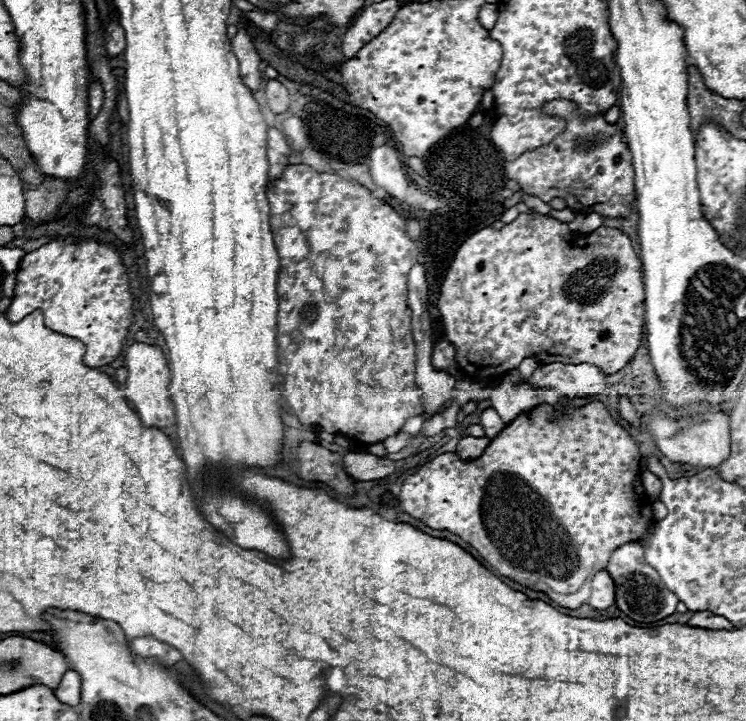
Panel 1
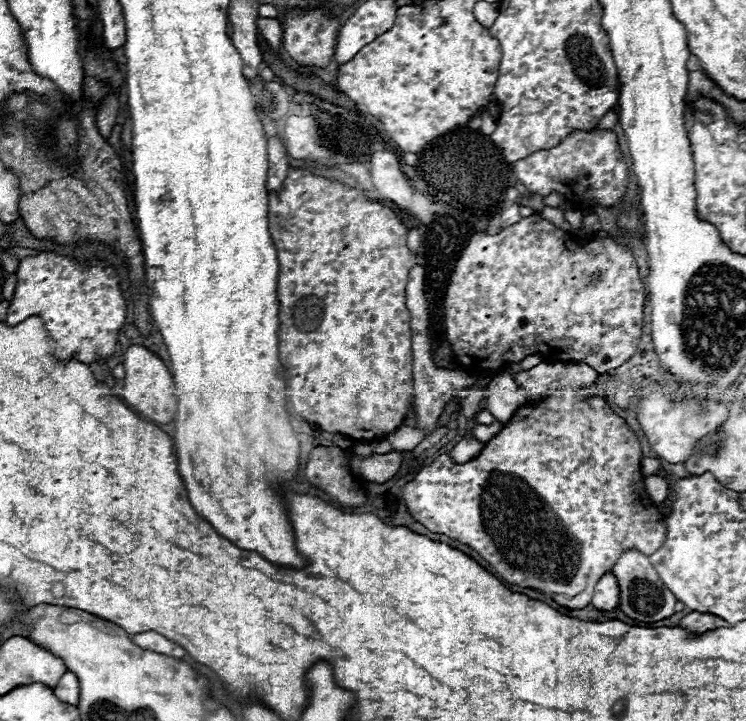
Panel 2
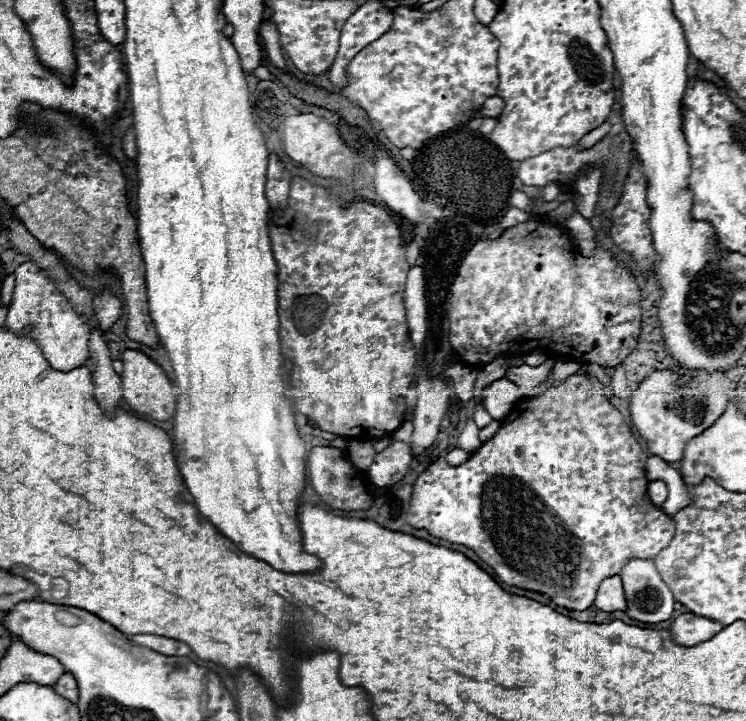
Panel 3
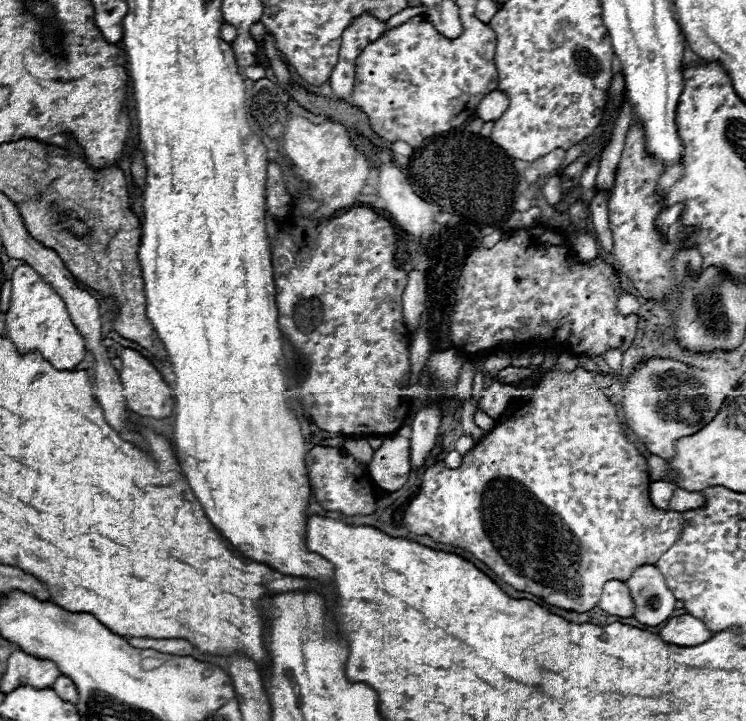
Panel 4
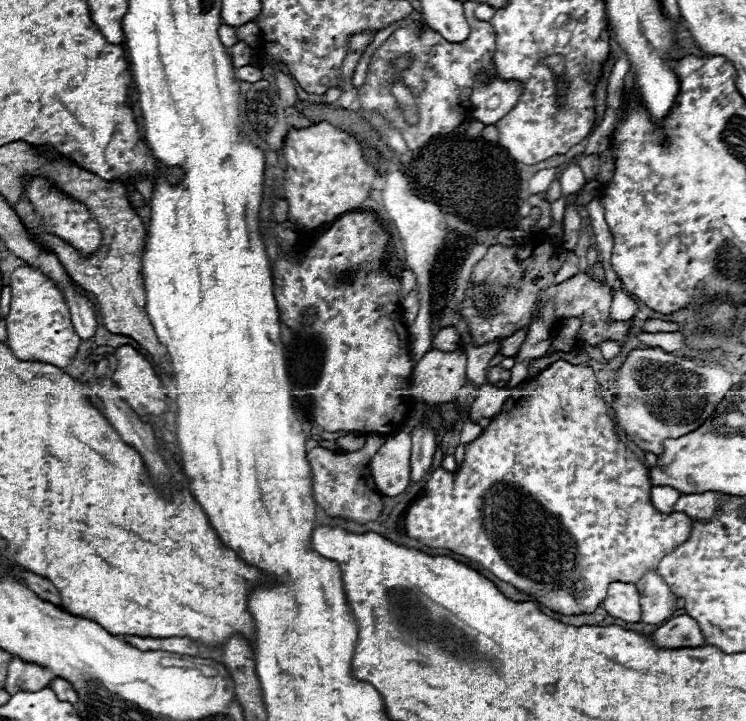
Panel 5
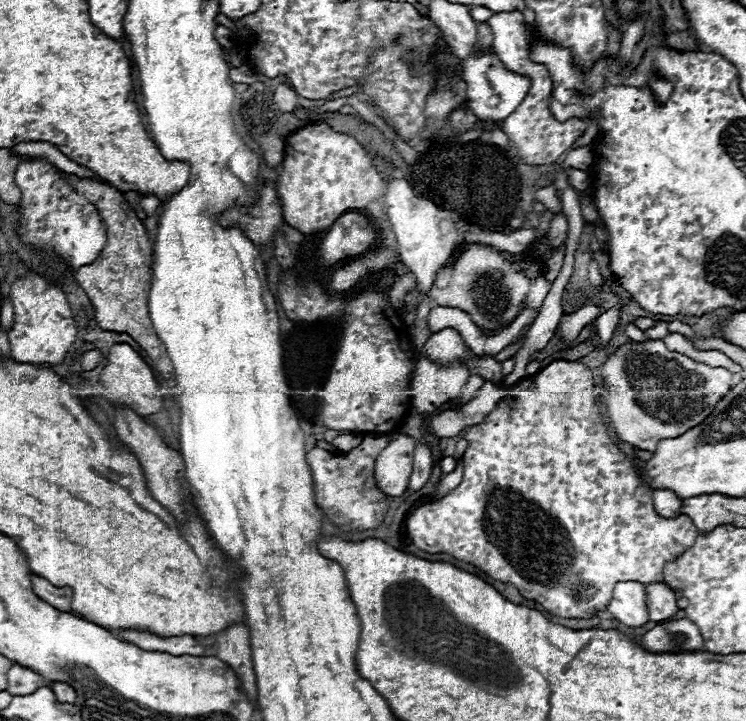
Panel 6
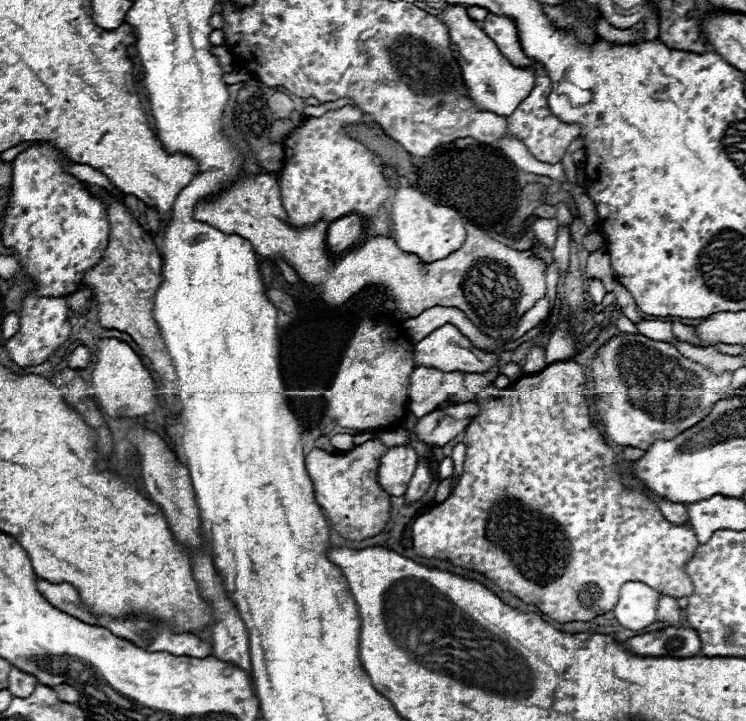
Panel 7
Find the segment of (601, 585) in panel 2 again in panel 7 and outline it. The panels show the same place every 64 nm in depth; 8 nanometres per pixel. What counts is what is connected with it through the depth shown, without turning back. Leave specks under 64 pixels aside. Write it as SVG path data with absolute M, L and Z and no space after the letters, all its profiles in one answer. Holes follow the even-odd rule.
M626 582L620 588L618 602L614 606L616 620L630 630L646 628L648 624L656 622L656 602L658 592L642 582Z

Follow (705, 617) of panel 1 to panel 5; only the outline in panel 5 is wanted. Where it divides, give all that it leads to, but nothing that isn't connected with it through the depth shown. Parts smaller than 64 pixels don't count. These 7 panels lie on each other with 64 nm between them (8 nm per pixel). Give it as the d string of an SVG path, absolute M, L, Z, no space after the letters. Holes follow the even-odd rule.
M676 616L666 620L654 634L654 642L664 648L694 648L704 644L700 624L690 616Z

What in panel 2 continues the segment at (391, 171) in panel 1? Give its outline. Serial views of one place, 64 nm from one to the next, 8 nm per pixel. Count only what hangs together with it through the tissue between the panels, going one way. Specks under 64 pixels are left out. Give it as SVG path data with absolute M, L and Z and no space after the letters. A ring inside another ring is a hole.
M380 150L372 154L370 174L382 200L392 200L402 210L410 210L412 186L400 170L400 160L390 150Z

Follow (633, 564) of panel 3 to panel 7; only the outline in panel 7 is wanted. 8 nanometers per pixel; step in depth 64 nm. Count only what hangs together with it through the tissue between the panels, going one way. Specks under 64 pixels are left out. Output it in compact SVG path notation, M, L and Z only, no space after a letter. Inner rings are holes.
M660 594L658 598L658 608L656 608L656 620L658 622L668 622L670 626L682 626L680 622L680 606L676 604L676 598L668 594Z

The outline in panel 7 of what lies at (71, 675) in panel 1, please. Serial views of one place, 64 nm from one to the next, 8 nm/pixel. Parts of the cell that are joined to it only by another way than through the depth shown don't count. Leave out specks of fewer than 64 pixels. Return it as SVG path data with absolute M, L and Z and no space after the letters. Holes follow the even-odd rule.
M58 684L58 686L54 686L54 690L62 702L76 702L78 700L78 690L68 684Z

